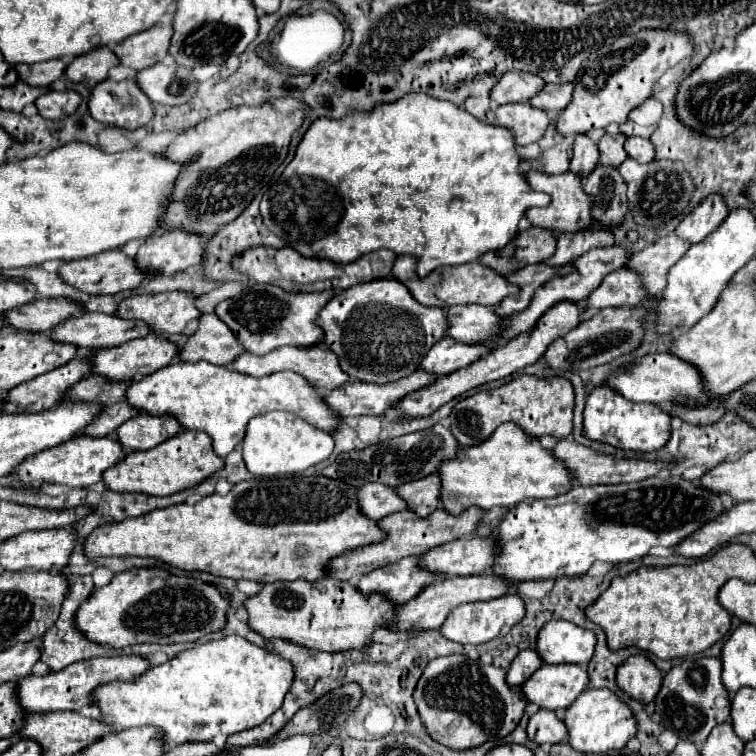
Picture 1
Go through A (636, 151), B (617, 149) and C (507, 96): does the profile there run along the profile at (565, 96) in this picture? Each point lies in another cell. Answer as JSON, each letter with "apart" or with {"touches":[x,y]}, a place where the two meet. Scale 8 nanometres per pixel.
{"A":"apart","B":"apart","C":{"touches":[537,94]}}

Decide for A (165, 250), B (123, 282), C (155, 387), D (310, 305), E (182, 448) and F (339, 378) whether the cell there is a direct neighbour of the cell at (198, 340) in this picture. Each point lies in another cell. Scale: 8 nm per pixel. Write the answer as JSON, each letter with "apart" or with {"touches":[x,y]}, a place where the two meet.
{"A":"apart","B":"apart","C":{"touches":[205,361]},"D":{"touches":[230,329]},"E":"apart","F":{"touches":[235,358]}}

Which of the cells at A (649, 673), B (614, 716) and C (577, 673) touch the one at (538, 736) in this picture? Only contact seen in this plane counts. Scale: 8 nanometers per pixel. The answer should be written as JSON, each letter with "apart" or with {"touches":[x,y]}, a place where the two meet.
{"A":"apart","B":{"touches":[564,727]},"C":{"touches":[549,709]}}

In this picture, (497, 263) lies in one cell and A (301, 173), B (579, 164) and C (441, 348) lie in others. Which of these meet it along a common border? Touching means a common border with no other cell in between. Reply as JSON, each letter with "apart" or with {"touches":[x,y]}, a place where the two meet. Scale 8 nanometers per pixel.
{"A":{"touches":[501,248]},"B":"apart","C":"apart"}

